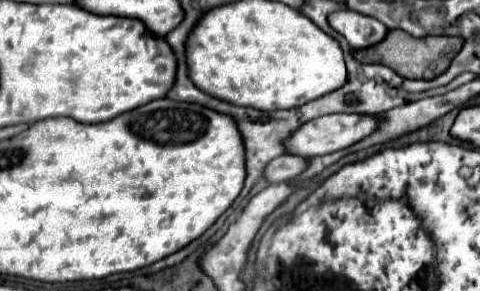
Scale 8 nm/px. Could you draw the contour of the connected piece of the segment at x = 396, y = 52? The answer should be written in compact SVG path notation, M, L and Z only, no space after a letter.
M390 30L388 36L378 46L372 46L372 48L366 48L366 50L358 50L358 52L354 52L354 56L360 62L366 62L366 64L374 64L376 62L376 64L390 66L402 78L432 80L438 74L444 74L448 70L450 62L462 50L462 46L464 46L464 38L458 38L458 36L424 36L424 38L414 38L414 36L406 34L404 30Z

